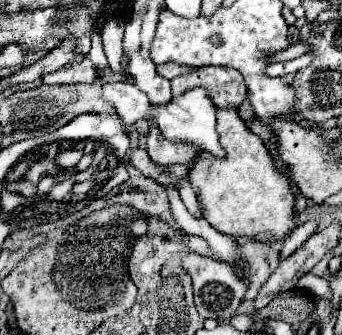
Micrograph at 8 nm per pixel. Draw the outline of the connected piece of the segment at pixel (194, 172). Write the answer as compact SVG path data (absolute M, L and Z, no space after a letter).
M219 109L217 111L217 131L219 131L221 147L227 151L225 159L215 159L207 151L201 151L197 161L193 163L193 167L189 167L189 179L191 179L193 189L197 191L199 205L203 209L201 211L203 217L219 233L225 233L225 235L231 235L231 237L243 239L243 241L273 243L273 241L287 237L297 227L297 221L293 221L293 217L295 217L295 189L293 189L289 177L275 167L267 147L263 145L263 141L255 133L251 133L245 127L243 119L237 115L237 109Z

